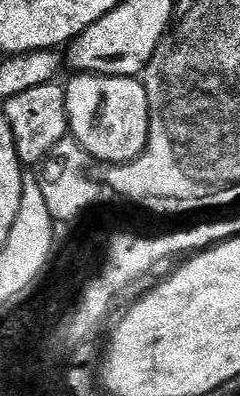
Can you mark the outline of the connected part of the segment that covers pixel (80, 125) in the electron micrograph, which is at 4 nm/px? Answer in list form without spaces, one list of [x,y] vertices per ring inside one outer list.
[[[76,73],[71,77],[64,87],[71,138],[104,165],[136,159],[148,143],[148,94],[143,82],[126,75]]]

